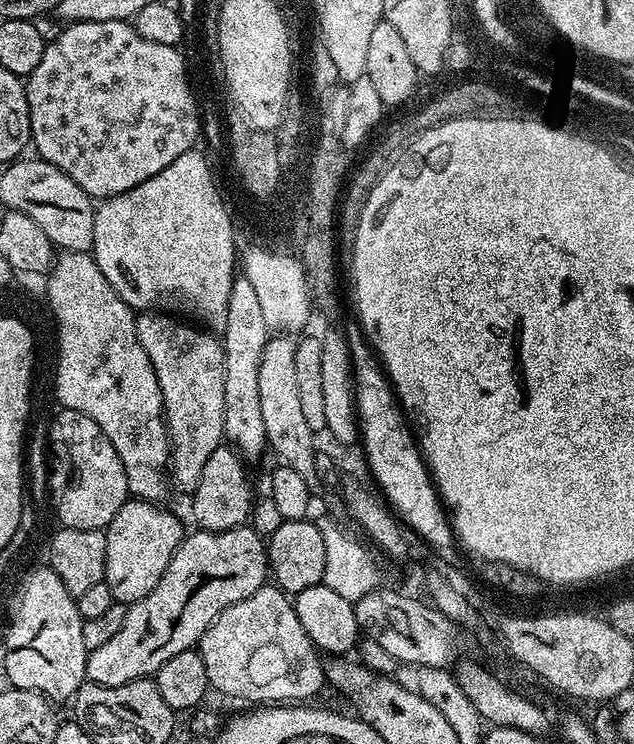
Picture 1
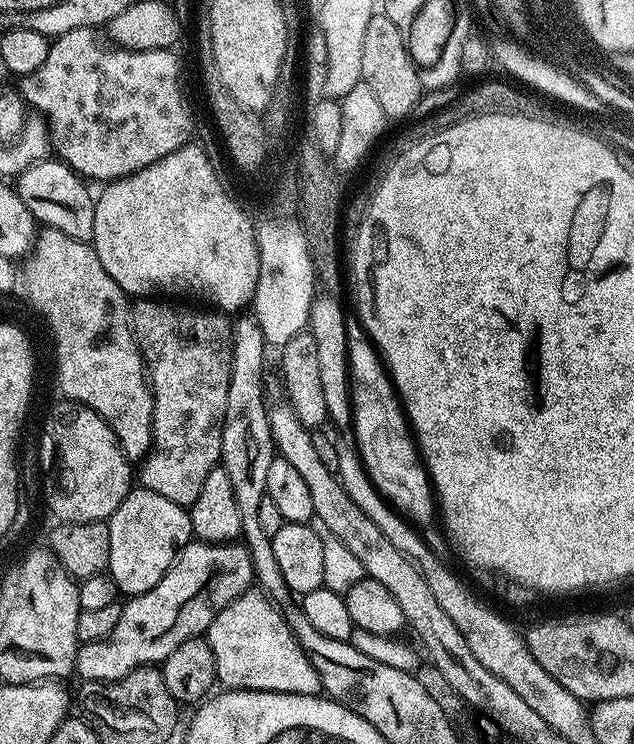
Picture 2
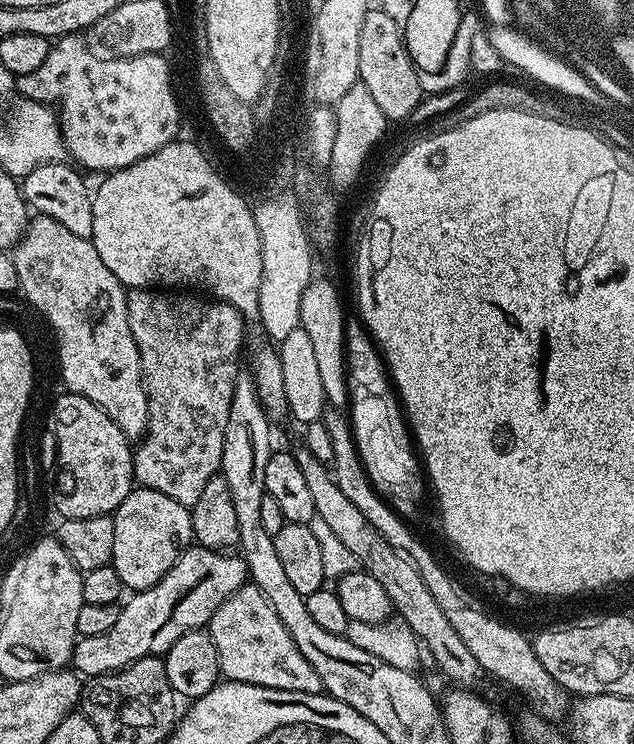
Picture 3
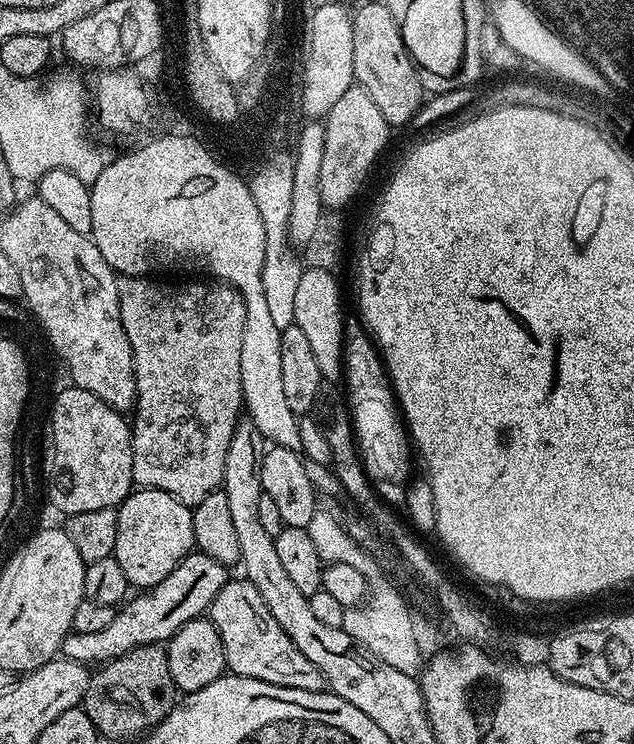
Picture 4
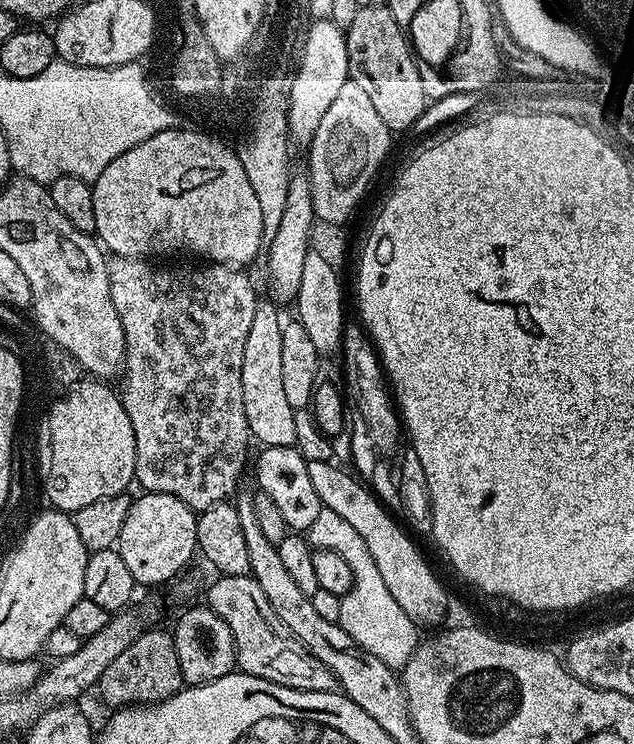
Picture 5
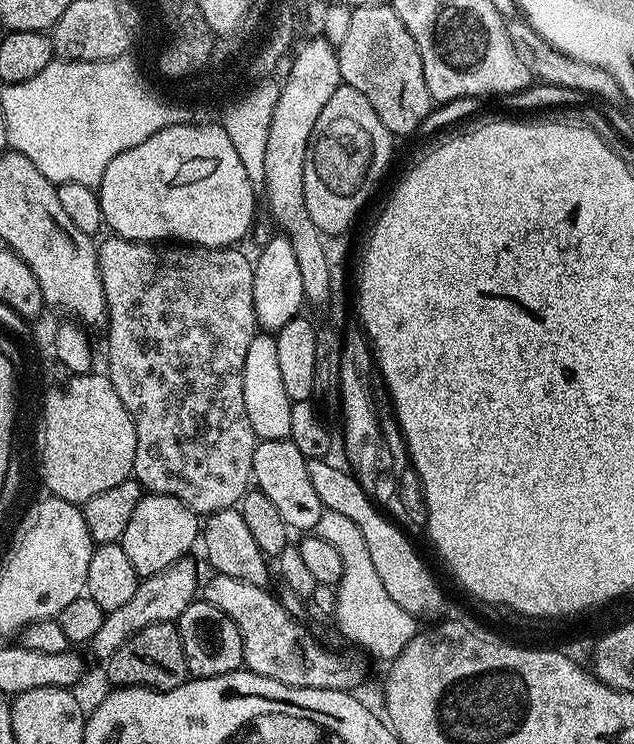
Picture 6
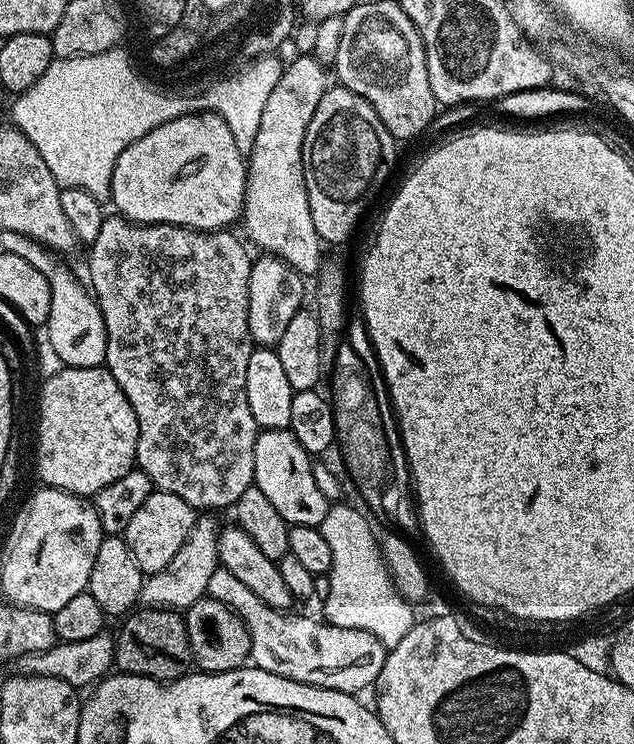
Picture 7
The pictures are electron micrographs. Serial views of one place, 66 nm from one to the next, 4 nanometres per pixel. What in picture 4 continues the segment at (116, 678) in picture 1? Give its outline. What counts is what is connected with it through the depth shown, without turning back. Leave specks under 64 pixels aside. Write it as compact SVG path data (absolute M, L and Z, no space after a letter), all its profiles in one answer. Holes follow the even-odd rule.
M193 550L181 564L176 565L174 571L168 572L166 578L158 582L158 586L133 595L117 611L114 622L110 622L106 630L98 630L98 634L69 632L60 647L63 659L99 666L143 644L163 645L177 630L186 626L186 622L205 615L211 609L218 590L222 590L229 578L230 572L225 565L214 562L214 558L205 552Z

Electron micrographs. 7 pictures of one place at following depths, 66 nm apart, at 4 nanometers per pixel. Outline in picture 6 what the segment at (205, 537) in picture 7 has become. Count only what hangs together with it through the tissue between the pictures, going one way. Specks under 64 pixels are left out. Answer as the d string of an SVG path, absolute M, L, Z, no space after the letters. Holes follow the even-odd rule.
M192 558L168 564L166 570L161 572L145 575L138 590L134 590L134 595L130 597L130 602L126 602L126 606L118 606L118 610L105 615L98 634L94 634L94 638L90 641L93 658L107 662L114 654L114 650L118 650L118 646L122 646L122 642L126 642L126 638L130 638L138 630L158 622L171 624L179 621L182 610L186 610L186 606L190 606L192 601L197 599L201 580L202 576L196 573L196 564Z

